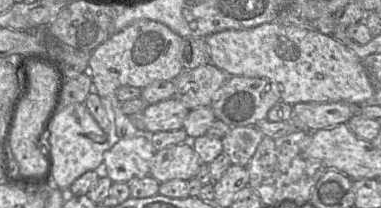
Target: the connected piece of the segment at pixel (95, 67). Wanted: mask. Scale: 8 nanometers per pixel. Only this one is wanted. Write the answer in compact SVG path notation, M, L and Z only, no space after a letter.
M139 20L112 35L90 54L88 73L93 91L106 98L114 111L114 139L131 138L138 134L120 107L117 90L122 86L143 89L155 81L174 81L183 69L184 38L166 25L153 20Z

